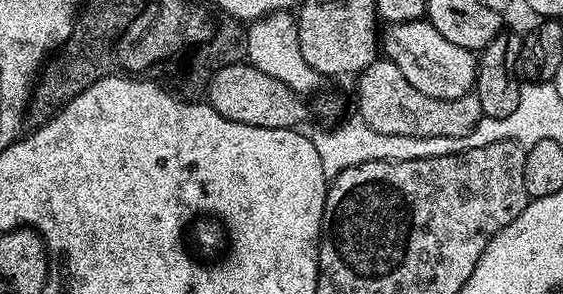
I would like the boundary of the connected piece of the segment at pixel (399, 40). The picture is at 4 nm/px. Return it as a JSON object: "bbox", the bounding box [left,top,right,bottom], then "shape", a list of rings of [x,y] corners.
{"bbox":[380,18,478,100],"shape":[[[425,18],[386,24],[380,36],[380,52],[399,68],[411,86],[416,86],[420,94],[428,94],[428,98],[455,100],[469,96],[478,83],[478,56],[464,50],[464,46],[448,42],[448,38],[444,38],[444,34]]]}

